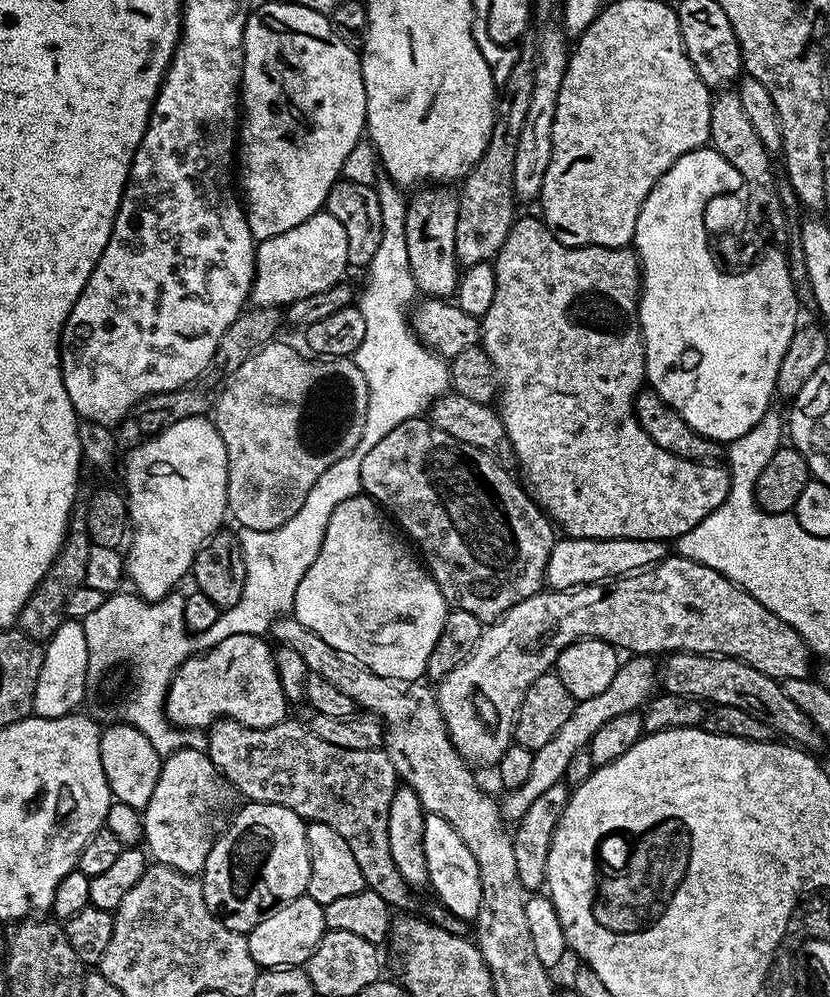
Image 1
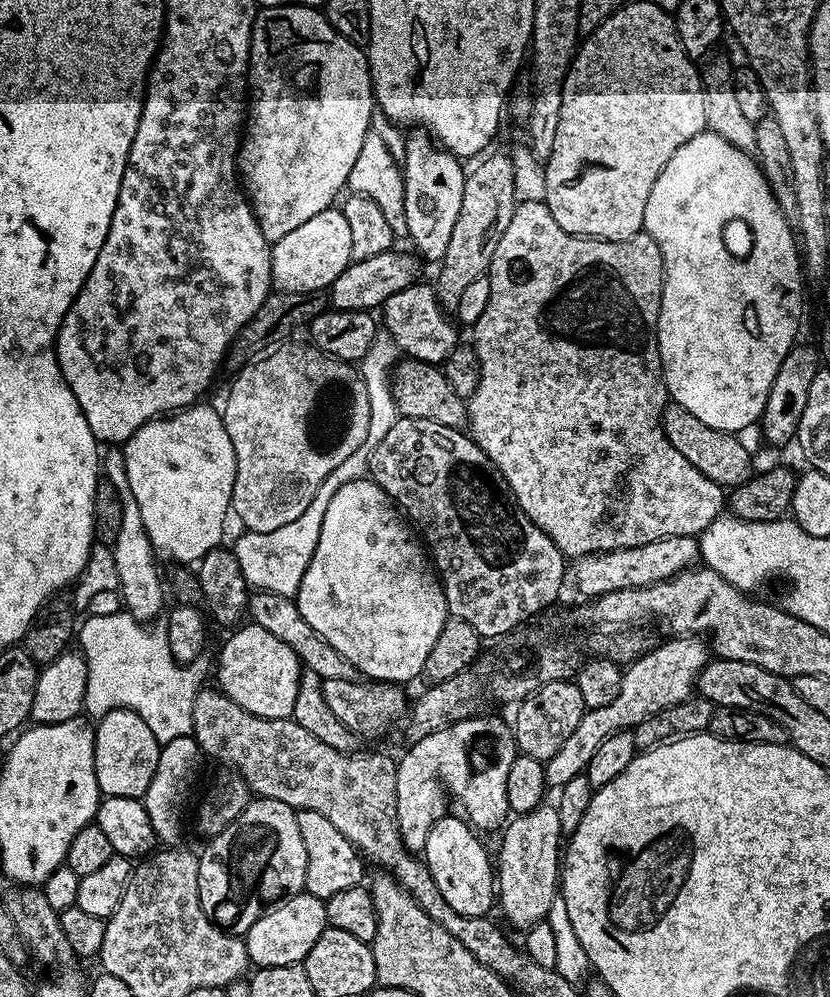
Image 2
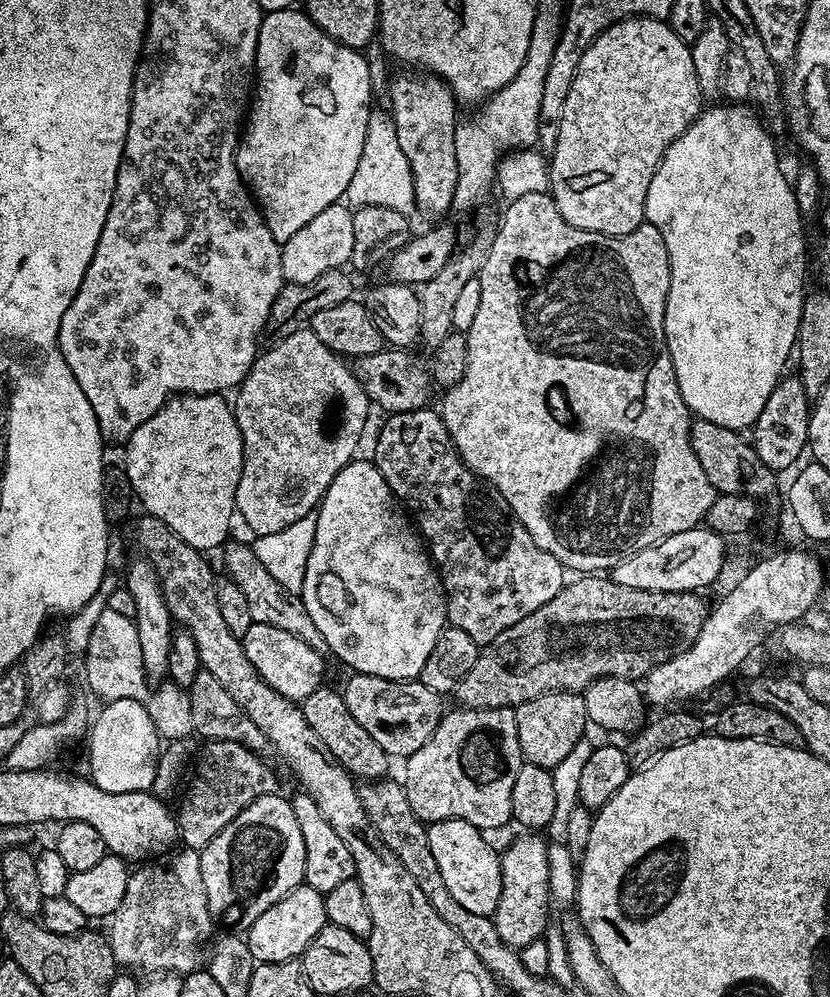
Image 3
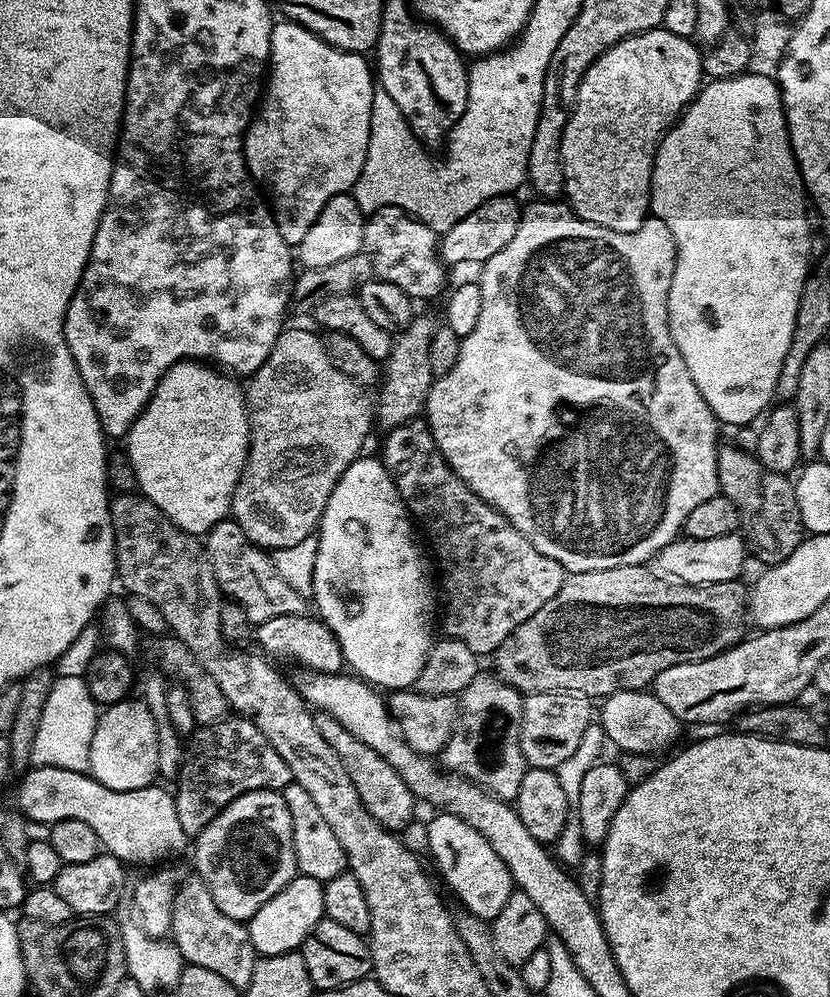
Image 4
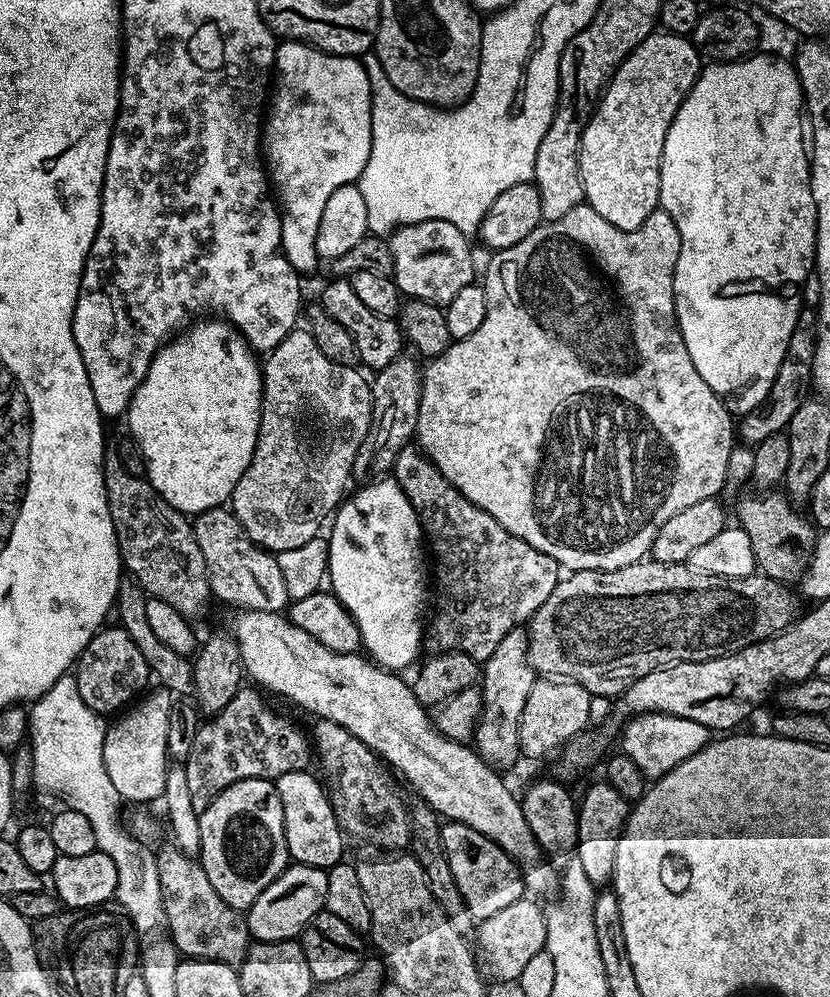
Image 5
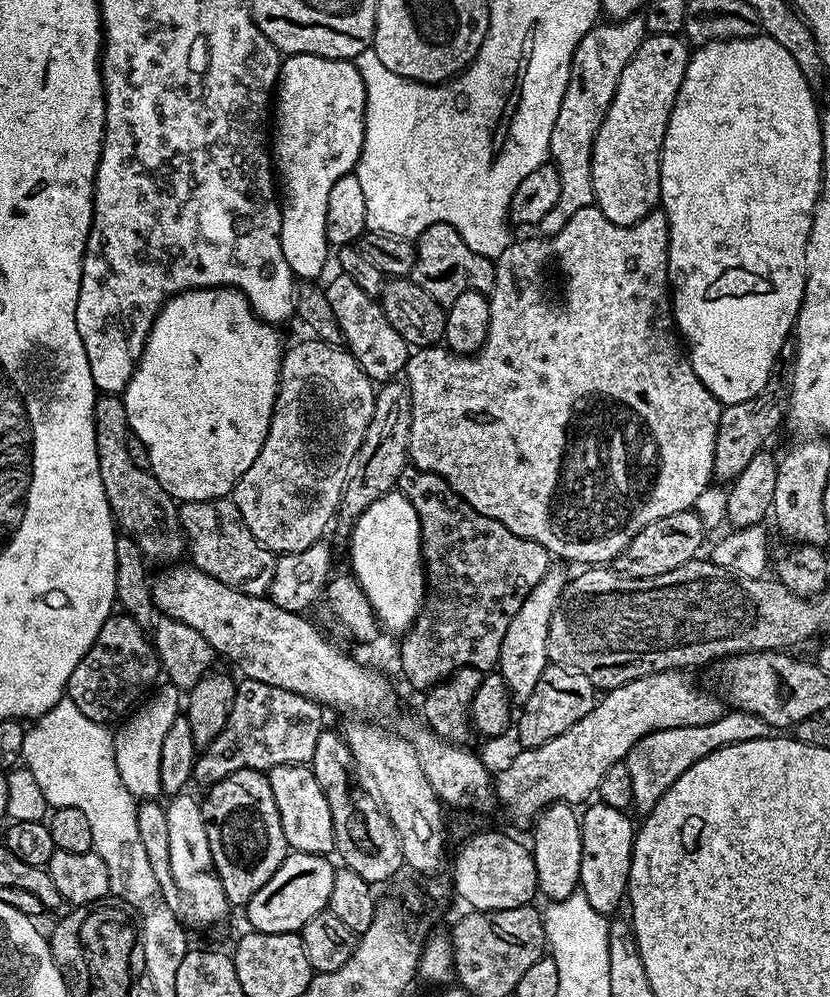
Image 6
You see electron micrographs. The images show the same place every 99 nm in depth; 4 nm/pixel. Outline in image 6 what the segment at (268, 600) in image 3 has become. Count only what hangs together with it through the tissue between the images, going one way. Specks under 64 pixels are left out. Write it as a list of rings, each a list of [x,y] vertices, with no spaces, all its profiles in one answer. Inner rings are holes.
[[[231,498],[186,500],[179,505],[179,510],[180,525],[184,531],[186,541],[186,552],[189,557],[192,555],[191,563],[195,567],[202,569],[206,574],[210,574],[222,582],[226,582],[226,586],[236,588],[239,592],[245,592],[251,596],[264,596],[271,589],[277,557],[269,548],[259,544],[254,538],[254,534],[250,534],[242,514],[236,509],[235,500]]]

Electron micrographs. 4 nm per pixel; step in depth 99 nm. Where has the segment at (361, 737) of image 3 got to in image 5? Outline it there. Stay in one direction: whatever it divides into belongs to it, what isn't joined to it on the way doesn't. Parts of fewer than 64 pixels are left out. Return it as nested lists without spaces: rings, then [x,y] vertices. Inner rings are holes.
[[[317,719],[315,723],[314,750],[317,755],[320,754],[320,760],[332,779],[332,807],[336,810],[341,828],[349,837],[357,836],[376,848],[407,849],[412,838],[410,808],[404,805],[399,790],[392,785],[388,777],[389,769],[375,752],[354,738],[346,726],[338,726],[338,722],[322,719]]]

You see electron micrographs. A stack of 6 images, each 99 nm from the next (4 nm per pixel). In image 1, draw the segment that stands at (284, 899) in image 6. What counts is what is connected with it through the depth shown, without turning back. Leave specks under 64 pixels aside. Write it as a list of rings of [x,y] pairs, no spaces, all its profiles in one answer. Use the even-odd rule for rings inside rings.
[[[305,894],[271,912],[266,919],[258,922],[258,926],[254,926],[252,932],[247,933],[250,954],[261,969],[304,966],[325,931],[324,905]]]

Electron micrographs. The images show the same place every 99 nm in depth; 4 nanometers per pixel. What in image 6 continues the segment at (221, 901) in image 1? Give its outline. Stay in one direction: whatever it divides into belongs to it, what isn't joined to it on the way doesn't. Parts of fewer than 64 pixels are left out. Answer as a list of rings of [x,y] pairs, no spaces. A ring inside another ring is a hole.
[[[242,769],[209,787],[206,794],[208,797],[203,797],[201,812],[209,839],[210,854],[213,855],[215,874],[221,880],[229,905],[247,905],[248,900],[254,898],[254,894],[262,890],[262,886],[266,886],[274,870],[278,870],[290,851],[282,834],[282,818],[278,814],[278,806],[274,806],[274,790],[270,790],[270,782],[263,771]]]

